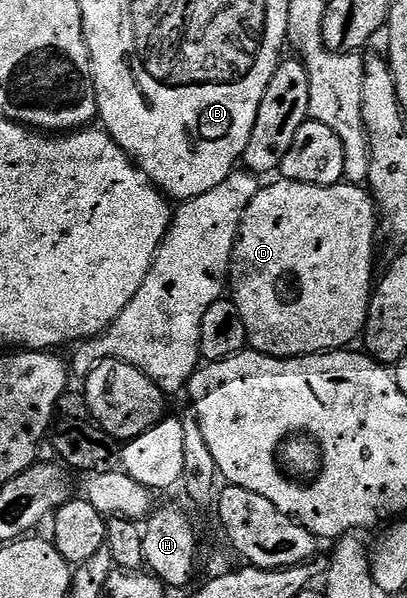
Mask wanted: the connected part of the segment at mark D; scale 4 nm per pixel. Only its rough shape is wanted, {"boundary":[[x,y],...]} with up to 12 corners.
{"boundary":[[260,186],[229,291],[274,359],[362,336],[366,186]]}

